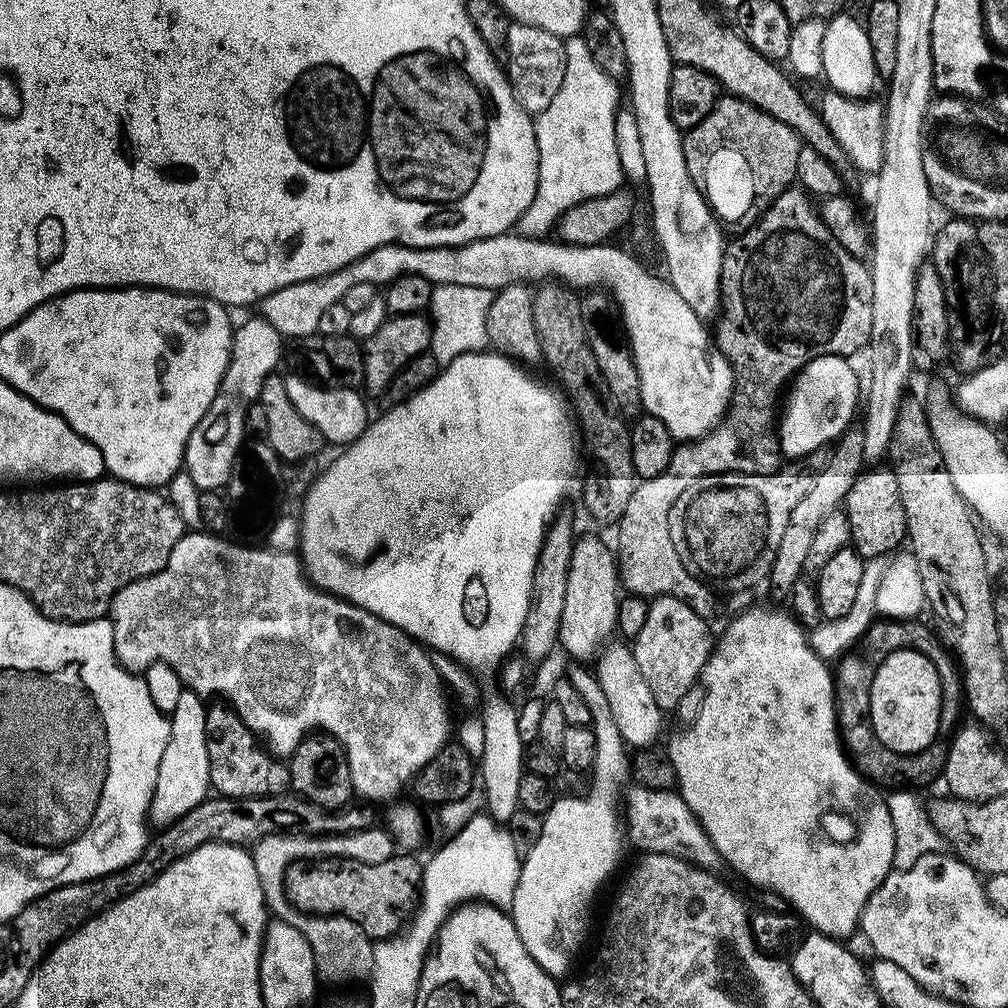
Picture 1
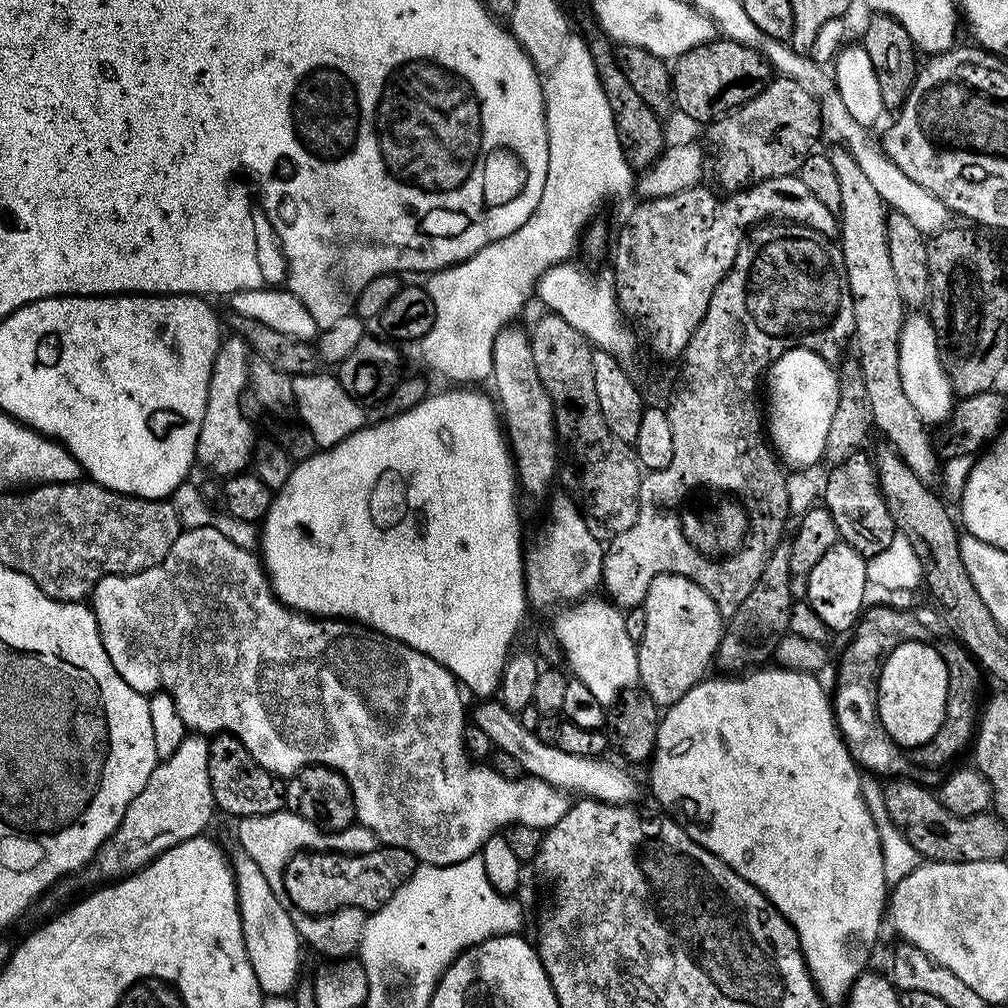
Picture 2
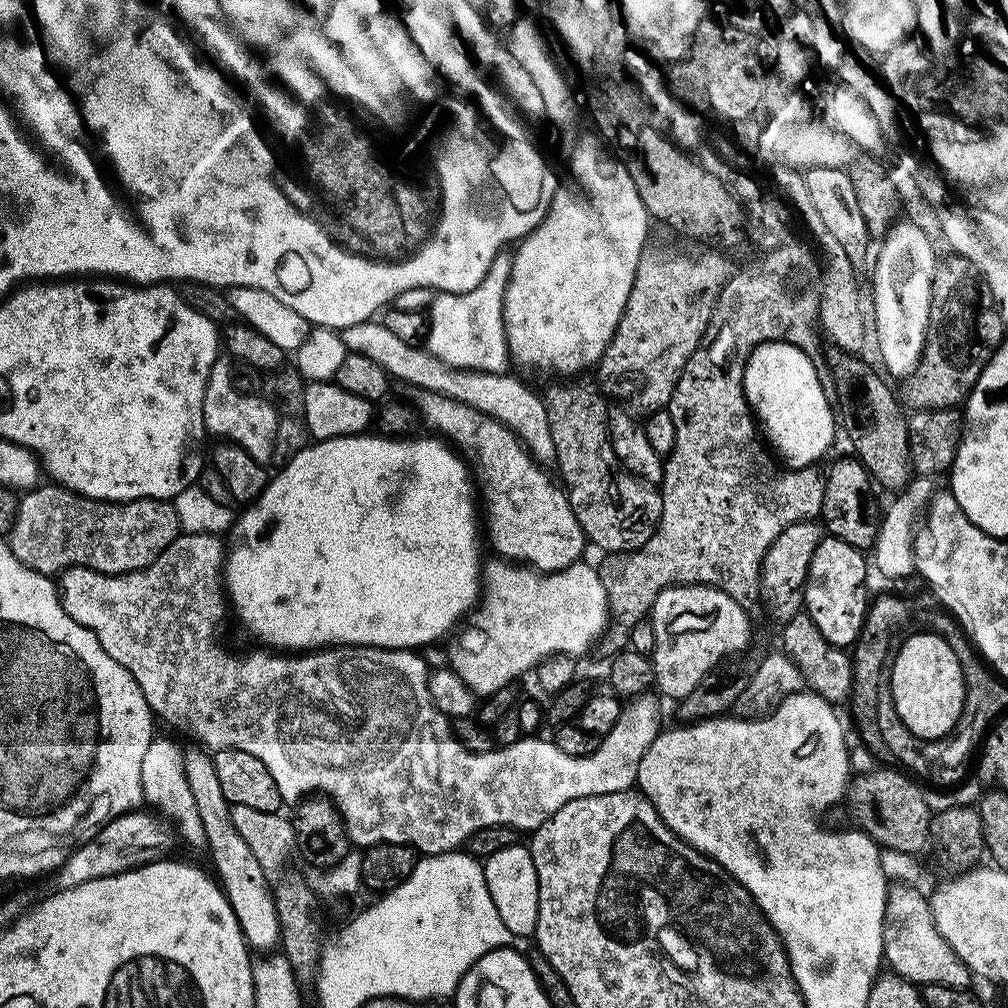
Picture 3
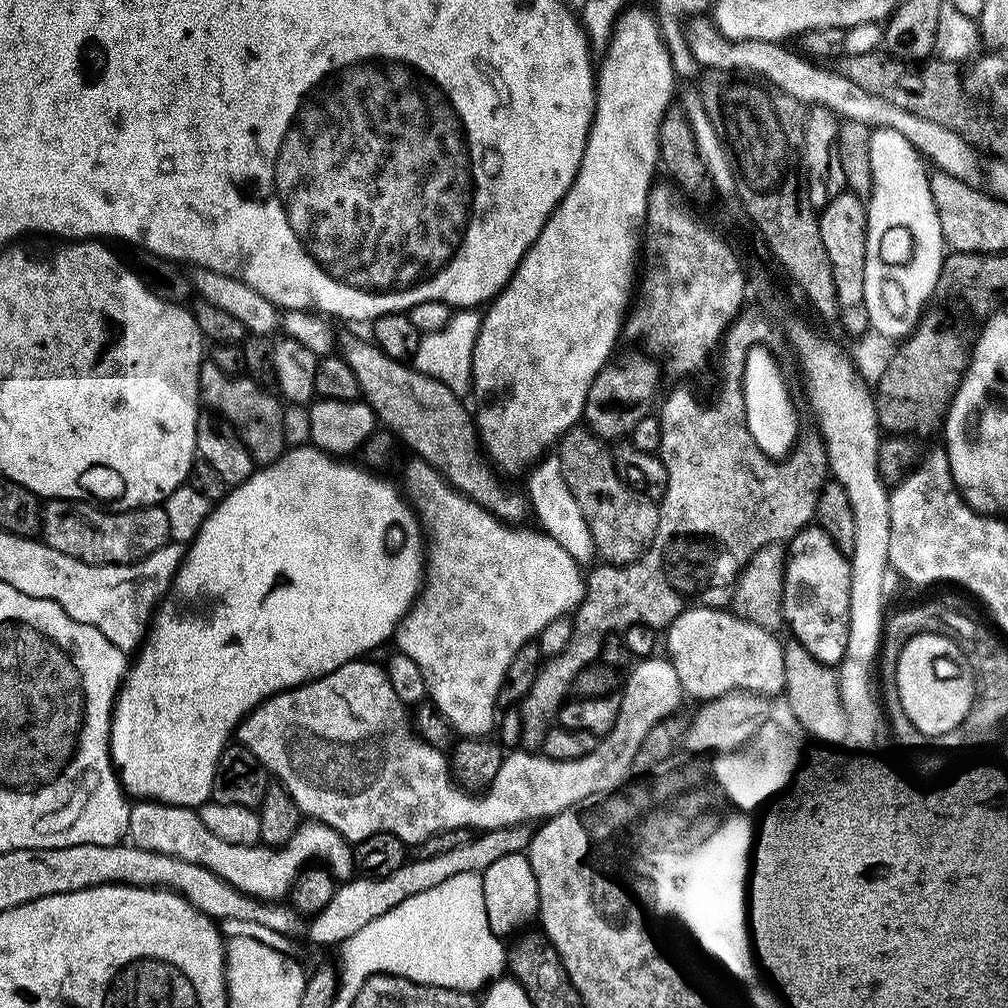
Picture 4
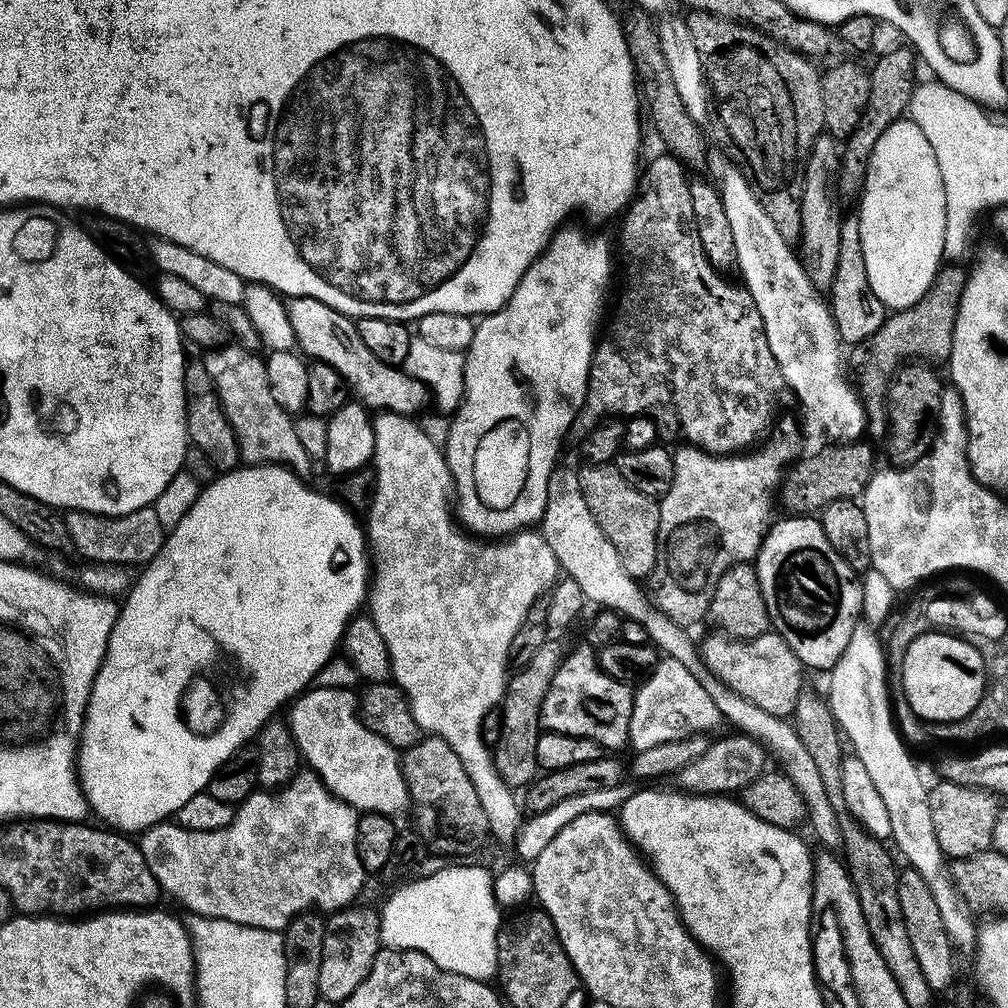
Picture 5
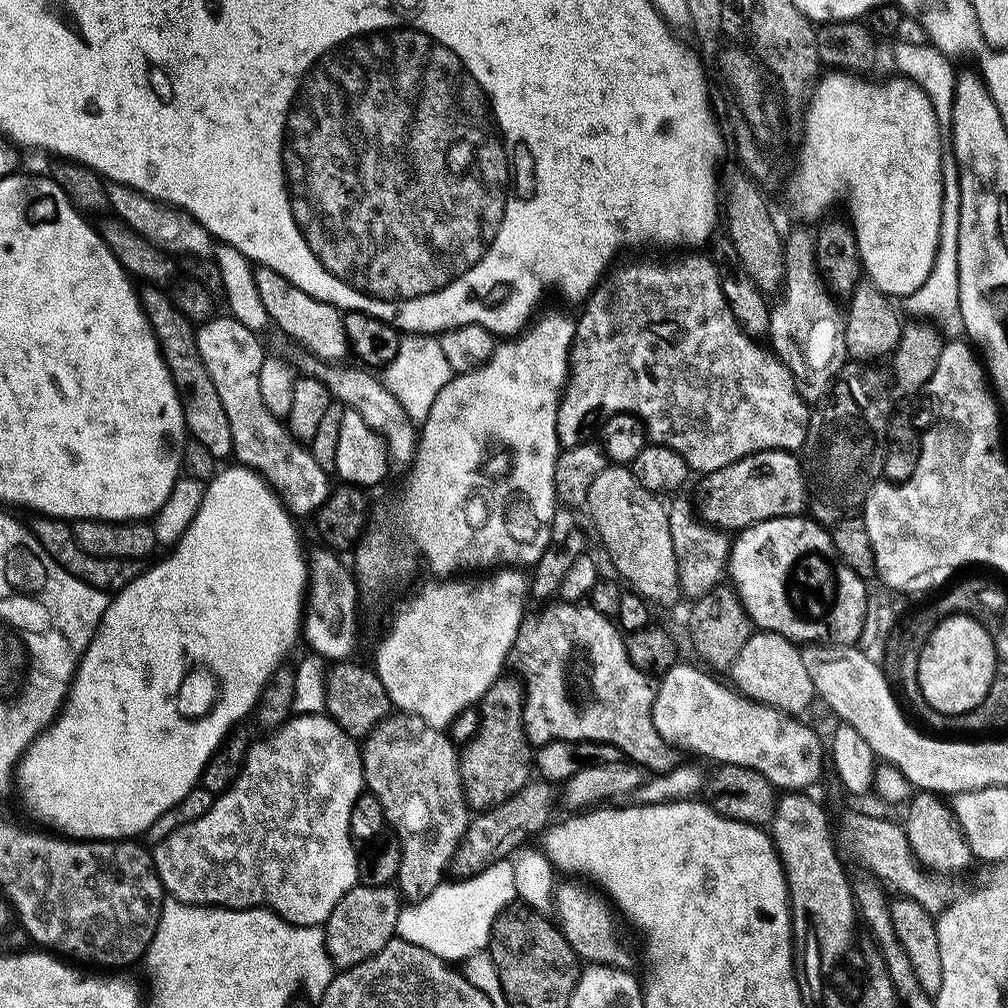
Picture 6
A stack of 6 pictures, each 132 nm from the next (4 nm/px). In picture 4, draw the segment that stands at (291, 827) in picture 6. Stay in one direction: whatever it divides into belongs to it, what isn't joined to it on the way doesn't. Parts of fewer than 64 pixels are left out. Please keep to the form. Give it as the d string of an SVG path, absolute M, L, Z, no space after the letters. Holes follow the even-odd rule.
M137 801L132 804L128 838L137 848L154 850L155 853L170 854L183 861L194 862L204 869L218 874L228 884L244 895L265 902L283 899L301 868L320 858L328 865L337 881L350 880L354 874L352 848L349 841L325 824L303 821L285 844L269 847L263 844L236 844L222 842L202 825L199 813L180 805L164 804L160 801Z

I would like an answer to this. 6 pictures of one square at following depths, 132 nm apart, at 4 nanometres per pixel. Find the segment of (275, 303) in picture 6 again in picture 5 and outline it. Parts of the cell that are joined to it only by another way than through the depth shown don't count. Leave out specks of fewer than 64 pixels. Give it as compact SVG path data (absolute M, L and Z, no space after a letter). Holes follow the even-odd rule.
M294 296L287 301L291 329L296 339L295 347L305 357L334 366L348 386L349 393L369 410L387 410L403 416L415 417L416 411L426 404L424 385L410 378L399 367L376 360L374 354L362 342L356 329L356 320L344 316L338 310L318 302L318 298Z

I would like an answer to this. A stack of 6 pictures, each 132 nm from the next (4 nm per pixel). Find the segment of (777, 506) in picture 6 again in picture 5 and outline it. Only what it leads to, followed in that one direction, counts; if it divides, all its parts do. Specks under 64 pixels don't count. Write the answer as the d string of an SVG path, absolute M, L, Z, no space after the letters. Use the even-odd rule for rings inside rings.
M844 442L839 446L828 446L832 448L824 448L817 456L805 455L796 461L786 480L786 488L788 484L788 504L793 508L791 510L793 513L816 514L830 502L856 500L857 498L863 497L873 472L877 471L878 464L876 464L875 450L868 444L860 443L861 442Z

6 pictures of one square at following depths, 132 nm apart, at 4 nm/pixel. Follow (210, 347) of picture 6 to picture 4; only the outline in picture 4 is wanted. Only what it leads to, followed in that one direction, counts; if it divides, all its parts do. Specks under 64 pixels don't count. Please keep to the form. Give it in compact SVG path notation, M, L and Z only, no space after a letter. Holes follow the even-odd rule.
M204 362L200 366L200 394L211 411L220 413L232 423L257 465L273 464L279 456L284 455L286 445L282 438L282 404L275 395L271 396L273 393L269 389L260 387L254 379L243 375L227 376L218 370L218 366Z

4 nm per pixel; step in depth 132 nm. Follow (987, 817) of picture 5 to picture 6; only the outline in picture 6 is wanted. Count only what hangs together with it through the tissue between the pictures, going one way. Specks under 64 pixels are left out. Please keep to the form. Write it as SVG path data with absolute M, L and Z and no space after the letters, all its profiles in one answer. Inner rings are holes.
M917 791L907 801L907 808L902 827L910 842L910 850L914 850L920 864L936 874L957 874L968 863L973 863L974 857L966 842L966 834L952 812L951 803L941 793Z

